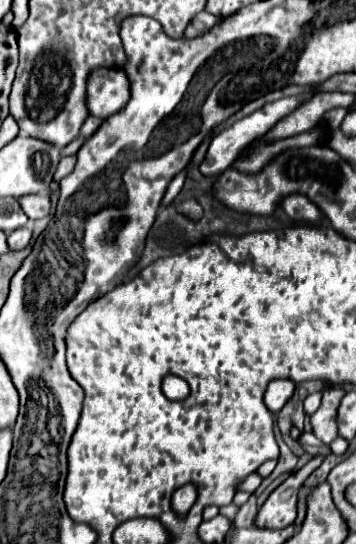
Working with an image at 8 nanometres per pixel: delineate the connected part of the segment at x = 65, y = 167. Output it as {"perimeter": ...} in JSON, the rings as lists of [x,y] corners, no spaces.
{"perimeter":[[[74,155],[72,157],[64,157],[64,159],[60,159],[60,163],[58,163],[58,169],[56,169],[56,173],[54,173],[54,181],[60,181],[62,177],[66,177],[72,169],[74,169]]]}

